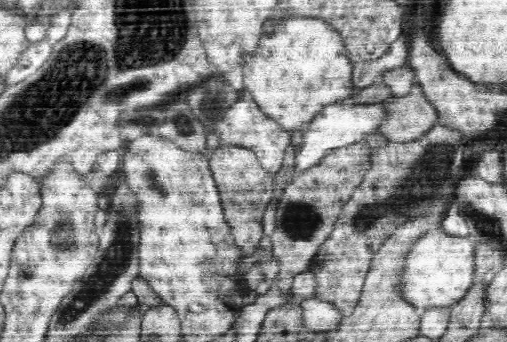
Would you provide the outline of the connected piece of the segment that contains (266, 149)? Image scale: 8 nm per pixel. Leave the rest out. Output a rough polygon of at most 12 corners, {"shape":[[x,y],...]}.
{"shape":[[245,94],[215,128],[220,145],[241,146],[279,171],[290,132]]}

